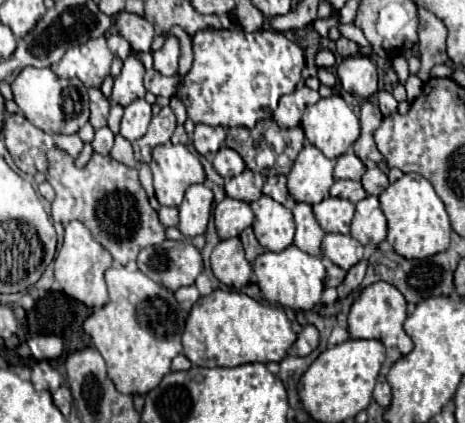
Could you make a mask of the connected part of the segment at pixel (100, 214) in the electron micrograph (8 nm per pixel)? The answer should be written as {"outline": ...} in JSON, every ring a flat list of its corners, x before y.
{"outline":[[53,146,47,150,47,182,55,188,55,200,53,200,53,206,51,206,51,216,55,222,61,222,61,224,67,224,71,220,79,220,83,222,91,236,111,252,111,256,119,262,119,264,127,264,131,260,137,258,137,254,147,248,147,246,153,246,153,244,161,244,165,240,165,226,159,222,157,218,157,212,149,206,149,200,147,200,147,194,143,190,143,186,139,184,139,178,137,178,137,168,129,168,117,160,113,160,111,156,103,156,103,154,97,154,93,152,91,160,83,166,83,168,77,168,75,166,75,160,65,154,61,148]]}

